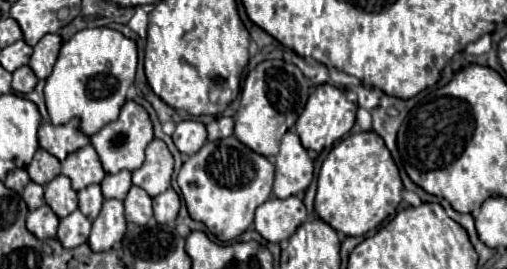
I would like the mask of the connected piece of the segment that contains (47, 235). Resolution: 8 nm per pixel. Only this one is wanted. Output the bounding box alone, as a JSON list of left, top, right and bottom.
[26,205,58,239]

